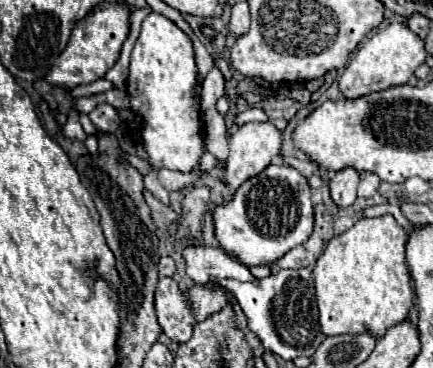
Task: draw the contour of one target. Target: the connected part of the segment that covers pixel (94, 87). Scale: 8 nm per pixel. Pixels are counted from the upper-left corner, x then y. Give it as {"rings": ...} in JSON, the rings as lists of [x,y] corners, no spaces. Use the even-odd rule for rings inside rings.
{"rings":[[[100,78],[96,82],[90,82],[90,84],[82,84],[82,86],[76,86],[70,90],[70,96],[72,98],[82,98],[82,96],[92,96],[92,94],[98,94],[98,92],[104,92],[104,90],[110,90],[114,88],[112,82],[108,82],[106,78]]]}

